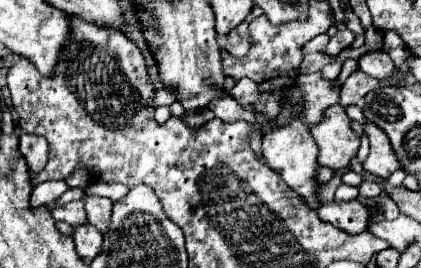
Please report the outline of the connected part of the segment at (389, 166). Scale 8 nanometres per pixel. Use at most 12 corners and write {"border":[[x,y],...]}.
{"border":[[365,123],[371,151],[363,169],[387,179],[401,169],[389,137]]}

